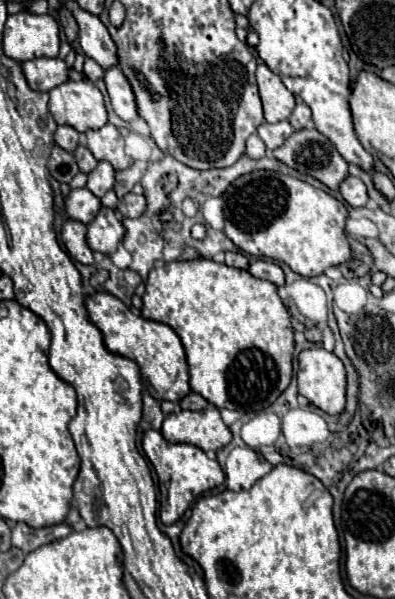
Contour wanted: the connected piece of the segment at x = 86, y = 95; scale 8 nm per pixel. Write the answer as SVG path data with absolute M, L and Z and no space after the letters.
M67 80L49 92L49 112L53 114L59 126L71 126L77 132L97 130L107 124L107 110L103 104L103 94L87 80Z

